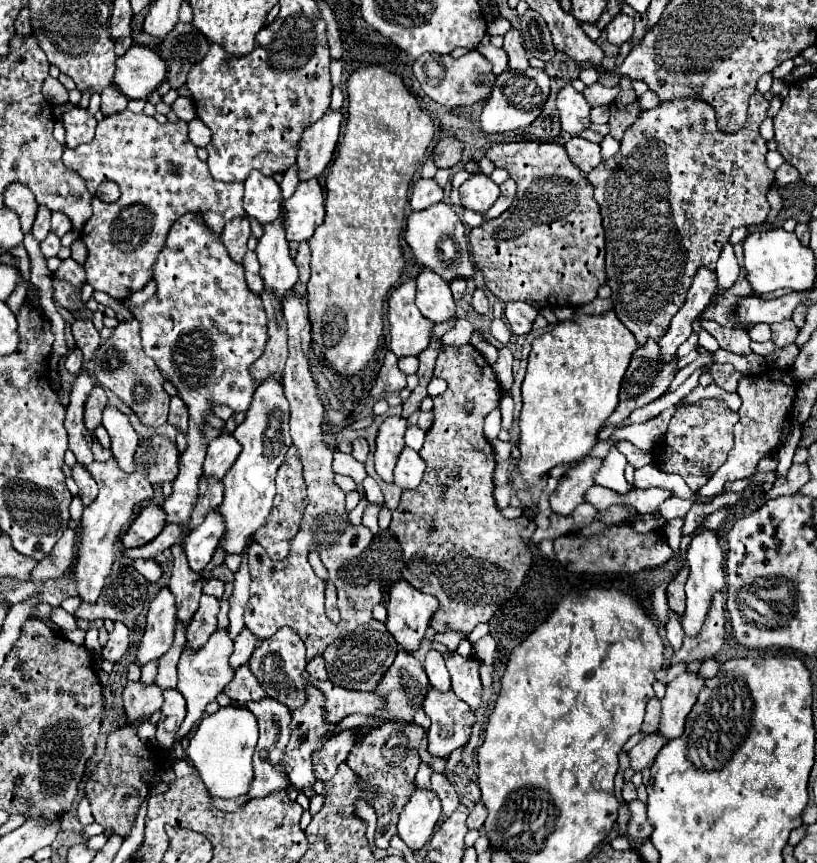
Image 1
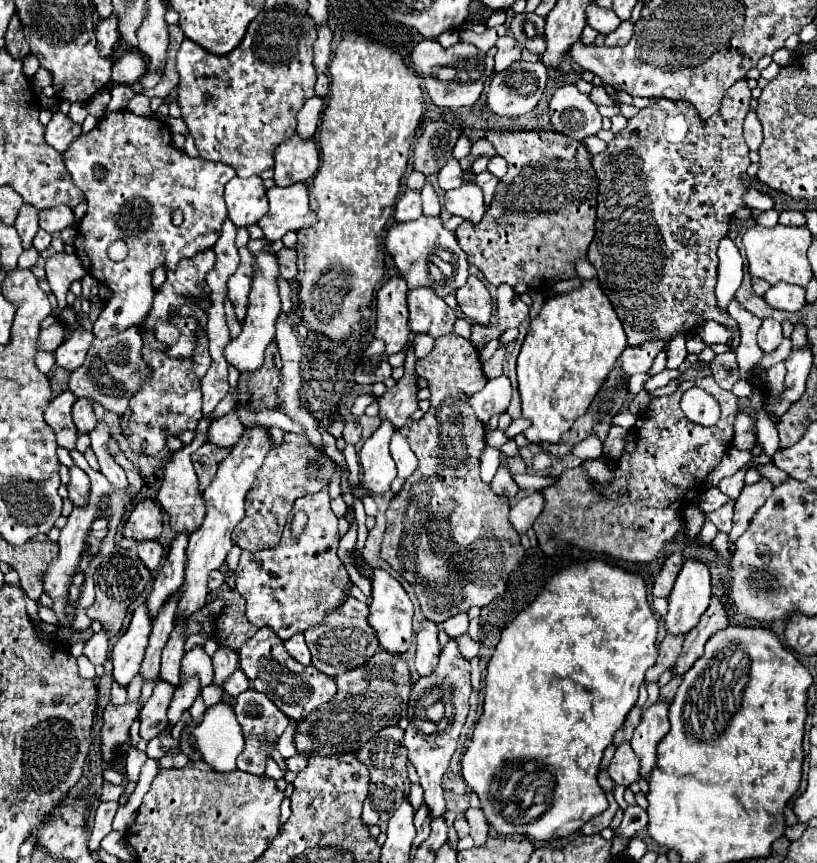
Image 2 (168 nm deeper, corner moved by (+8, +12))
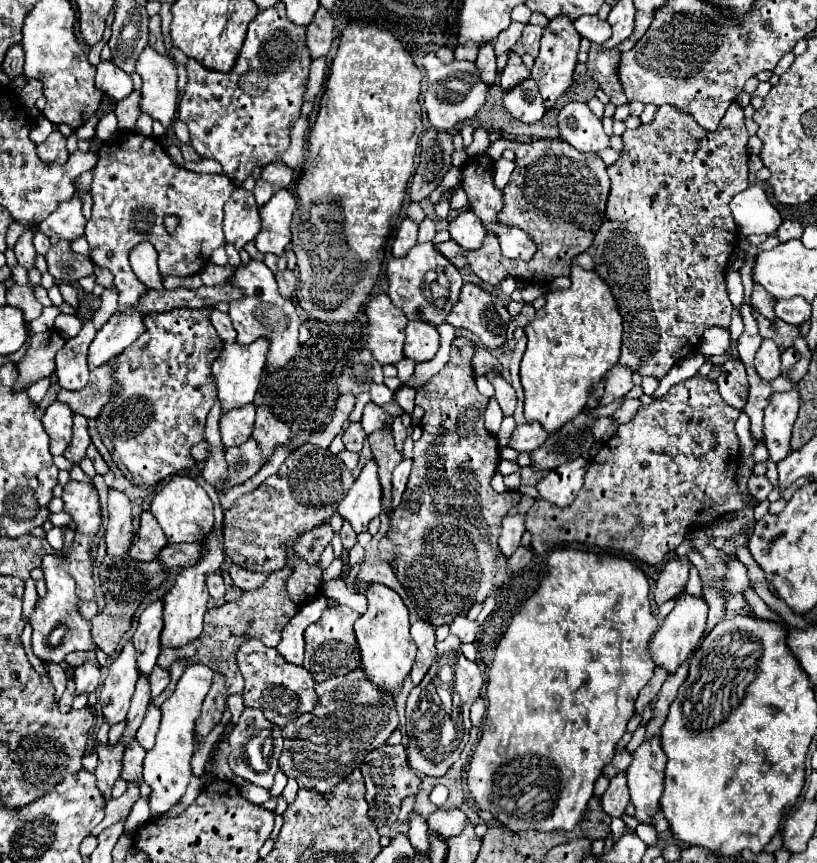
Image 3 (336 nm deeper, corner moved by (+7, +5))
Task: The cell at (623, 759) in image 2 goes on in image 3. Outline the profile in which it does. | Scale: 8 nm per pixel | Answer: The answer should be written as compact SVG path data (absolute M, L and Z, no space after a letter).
M616 774L610 780L608 790L602 796L602 810L612 816L612 818L622 818L628 802L630 802L630 794L628 794L628 786L626 786L626 776L624 774Z

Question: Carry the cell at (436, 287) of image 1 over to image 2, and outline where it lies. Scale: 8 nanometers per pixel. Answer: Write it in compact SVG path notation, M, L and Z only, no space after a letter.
M413 289L407 295L409 327L415 333L429 333L441 337L453 331L457 315L433 289Z

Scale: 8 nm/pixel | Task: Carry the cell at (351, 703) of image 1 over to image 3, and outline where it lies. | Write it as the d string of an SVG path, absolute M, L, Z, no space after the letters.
M246 640L236 652L236 660L238 670L246 682L242 692L244 704L262 710L272 724L284 728L288 722L296 720L300 714L310 712L316 706L316 682L312 680L310 672L306 672L306 668L302 666L288 664L276 648L264 646L260 640Z

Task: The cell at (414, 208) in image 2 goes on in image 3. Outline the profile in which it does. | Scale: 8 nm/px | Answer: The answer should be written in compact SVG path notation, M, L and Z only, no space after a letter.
M406 218L400 224L400 228L396 230L396 240L394 240L394 246L392 246L392 254L396 258L406 256L410 252L412 244L416 244L416 234L418 234L418 226L410 218Z

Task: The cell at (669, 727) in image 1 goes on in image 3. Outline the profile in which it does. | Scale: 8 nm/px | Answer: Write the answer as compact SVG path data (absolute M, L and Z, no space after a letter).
M660 738L640 744L626 770L630 802L636 808L634 818L640 824L652 824L654 814L660 810L660 796L664 788L666 754L660 748Z

